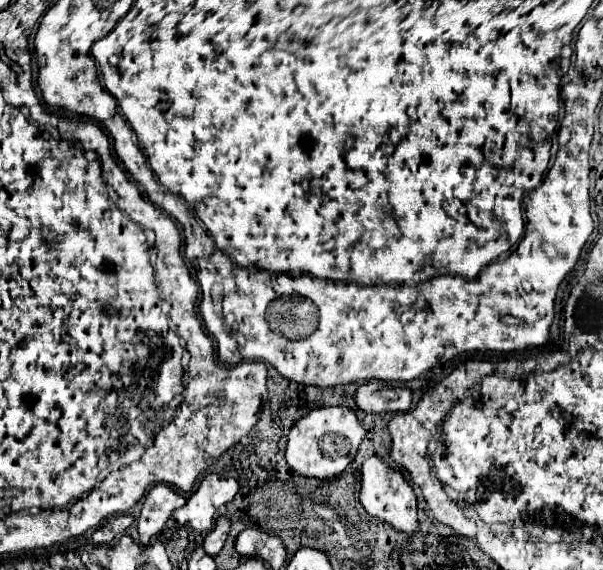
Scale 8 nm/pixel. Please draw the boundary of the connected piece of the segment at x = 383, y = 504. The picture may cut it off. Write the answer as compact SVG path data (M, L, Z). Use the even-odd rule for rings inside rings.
M373 455L369 457L361 467L361 495L359 495L365 511L377 519L383 519L385 523L393 525L399 531L405 531L409 535L417 529L417 499L411 489L411 485L405 481L403 473L395 467L389 467L381 457Z

